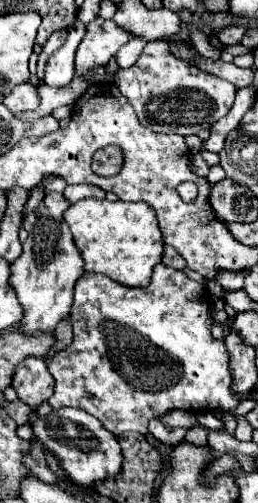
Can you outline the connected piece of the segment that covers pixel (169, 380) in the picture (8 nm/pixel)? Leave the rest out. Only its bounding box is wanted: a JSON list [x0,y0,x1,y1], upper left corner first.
[48,264,238,434]

